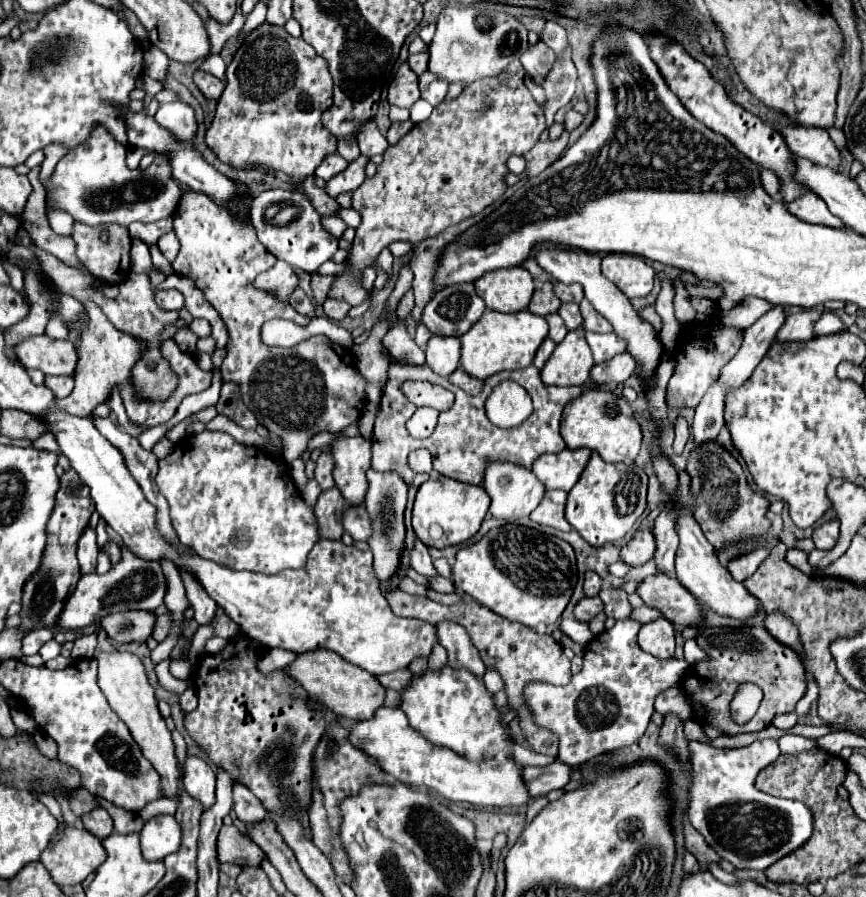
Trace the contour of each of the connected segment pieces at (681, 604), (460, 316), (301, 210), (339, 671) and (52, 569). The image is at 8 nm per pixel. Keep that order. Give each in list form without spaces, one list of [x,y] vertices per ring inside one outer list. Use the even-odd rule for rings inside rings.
[[[662,573],[650,575],[640,581],[636,593],[648,607],[660,609],[664,617],[670,619],[672,623],[678,623],[684,627],[700,625],[702,611],[698,601],[674,577],[668,577]]]
[[[472,283],[450,285],[430,299],[422,313],[422,323],[434,335],[464,335],[486,311]]]
[[[268,189],[268,191],[262,191],[258,197],[252,199],[252,205],[250,205],[250,221],[252,221],[252,225],[254,225],[256,233],[258,233],[258,239],[262,241],[262,245],[272,255],[276,255],[278,259],[286,261],[288,265],[292,265],[296,269],[308,271],[308,273],[314,273],[338,249],[336,237],[330,235],[326,229],[322,229],[320,215],[310,205],[310,201],[302,193],[298,193],[298,191],[290,191],[290,189]],[[272,205],[278,207],[278,209],[292,207],[294,209],[294,217],[286,225],[282,225],[282,227],[270,223],[266,219],[266,211]]]
[[[318,649],[312,653],[302,653],[294,663],[286,667],[286,671],[304,685],[312,701],[318,701],[326,705],[326,709],[334,711],[340,717],[354,719],[354,721],[366,721],[376,715],[376,711],[384,705],[386,689],[382,683],[364,669],[344,661],[338,653],[332,653],[328,649]]]
[[[72,469],[66,471],[60,477],[60,491],[56,495],[56,507],[46,525],[46,547],[44,547],[42,563],[40,563],[38,571],[24,585],[22,609],[20,609],[22,623],[18,627],[24,633],[32,631],[32,629],[42,629],[42,627],[56,629],[56,621],[58,621],[60,613],[64,611],[66,597],[70,597],[70,593],[76,589],[76,585],[80,581],[80,567],[78,567],[78,559],[76,559],[76,541],[80,539],[80,533],[84,533],[92,513],[94,513],[94,505],[92,505],[90,493],[88,493],[88,485],[84,485],[80,481],[80,477],[76,477],[76,471],[72,471]]]

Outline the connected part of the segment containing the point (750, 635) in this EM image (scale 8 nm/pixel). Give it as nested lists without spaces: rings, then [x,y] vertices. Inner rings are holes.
[[[764,625],[754,627],[704,627],[696,637],[698,647],[708,655],[708,659],[698,661],[688,667],[682,677],[682,691],[686,693],[690,705],[698,709],[698,723],[710,725],[724,735],[740,735],[762,731],[772,723],[776,715],[792,713],[796,703],[804,697],[808,687],[806,669],[794,649],[774,639]],[[742,681],[752,681],[764,691],[758,713],[746,723],[736,725],[730,721],[728,703]]]

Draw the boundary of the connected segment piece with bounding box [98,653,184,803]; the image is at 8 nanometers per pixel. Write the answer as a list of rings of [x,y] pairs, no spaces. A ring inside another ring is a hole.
[[[102,653],[98,657],[98,685],[102,693],[106,695],[110,707],[116,711],[116,715],[128,725],[134,741],[140,745],[142,755],[152,763],[152,767],[160,775],[160,795],[164,799],[180,801],[180,781],[182,781],[182,767],[176,763],[176,751],[170,737],[170,731],[166,727],[164,717],[158,711],[154,689],[148,683],[146,671],[140,663],[140,659],[132,653]]]

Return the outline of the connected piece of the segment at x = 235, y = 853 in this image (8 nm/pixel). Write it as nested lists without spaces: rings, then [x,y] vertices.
[[[234,825],[222,827],[218,835],[218,861],[234,863],[244,867],[260,867],[264,861],[264,851]]]

